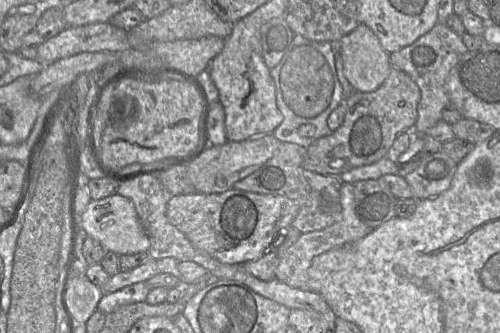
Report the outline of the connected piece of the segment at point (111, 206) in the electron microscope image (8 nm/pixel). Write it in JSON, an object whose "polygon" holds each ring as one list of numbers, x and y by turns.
{"polygon":[[118,193,91,200,80,217,86,235,97,240,107,251,118,255,148,252,150,240,137,215,133,202]]}

